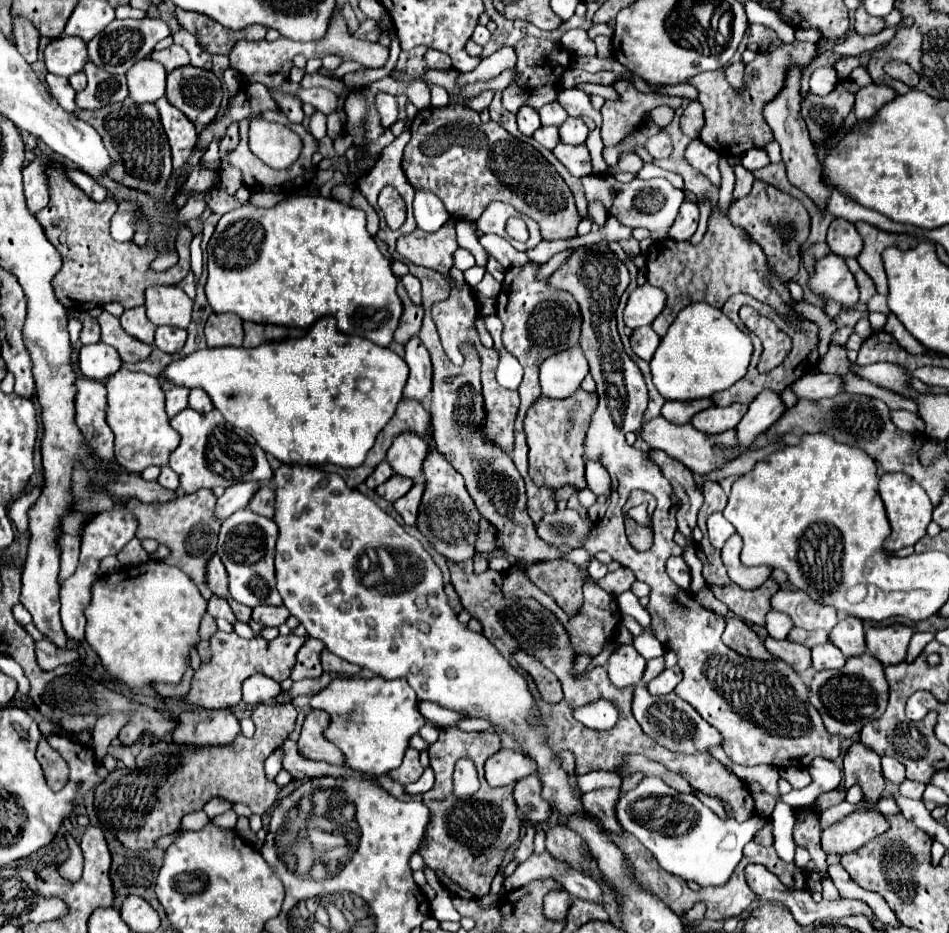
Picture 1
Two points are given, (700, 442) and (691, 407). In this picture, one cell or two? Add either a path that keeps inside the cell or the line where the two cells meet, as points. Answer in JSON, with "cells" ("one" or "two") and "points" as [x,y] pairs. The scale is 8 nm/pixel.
{"cells":"two","points":[[661,416],[664,416],[665,419],[671,421],[672,423],[675,423],[676,425],[691,422]]}

